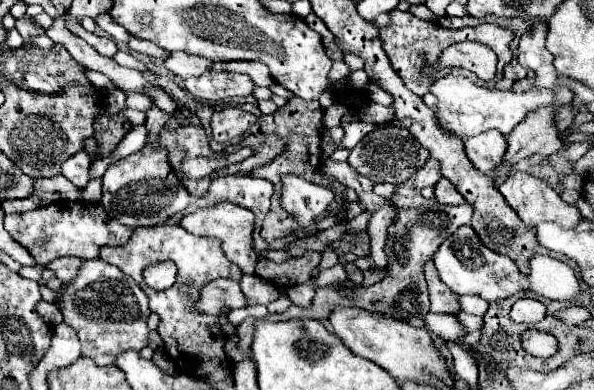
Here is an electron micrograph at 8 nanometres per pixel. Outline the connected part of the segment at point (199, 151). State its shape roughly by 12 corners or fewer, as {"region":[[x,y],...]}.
{"region":[[203,127],[163,129],[159,145],[175,171],[189,157],[209,157]]}

